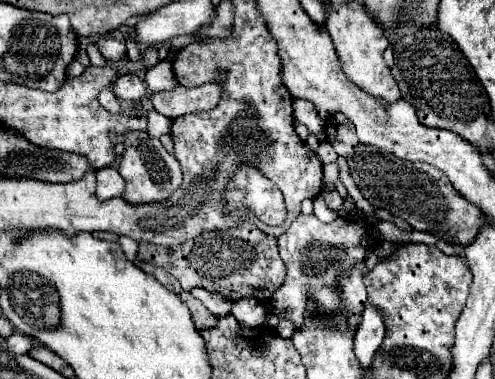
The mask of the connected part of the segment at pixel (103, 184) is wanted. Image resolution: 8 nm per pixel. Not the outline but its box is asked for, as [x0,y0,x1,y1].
[96,166,124,200]

